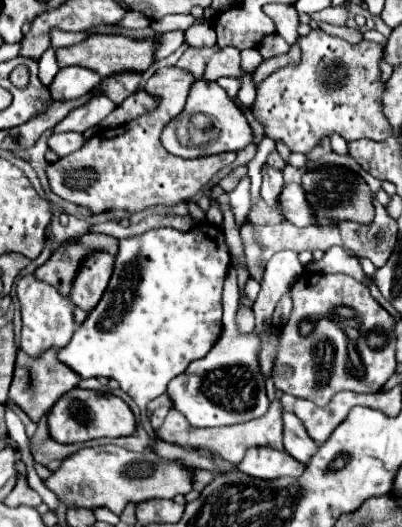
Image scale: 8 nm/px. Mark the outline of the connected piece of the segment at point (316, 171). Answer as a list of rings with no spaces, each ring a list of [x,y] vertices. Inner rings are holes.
[[[314,166],[302,174],[302,188],[306,192],[306,200],[312,204],[312,212],[316,216],[318,226],[338,224],[344,220],[370,224],[374,220],[374,206],[368,184],[350,168],[344,166]]]

